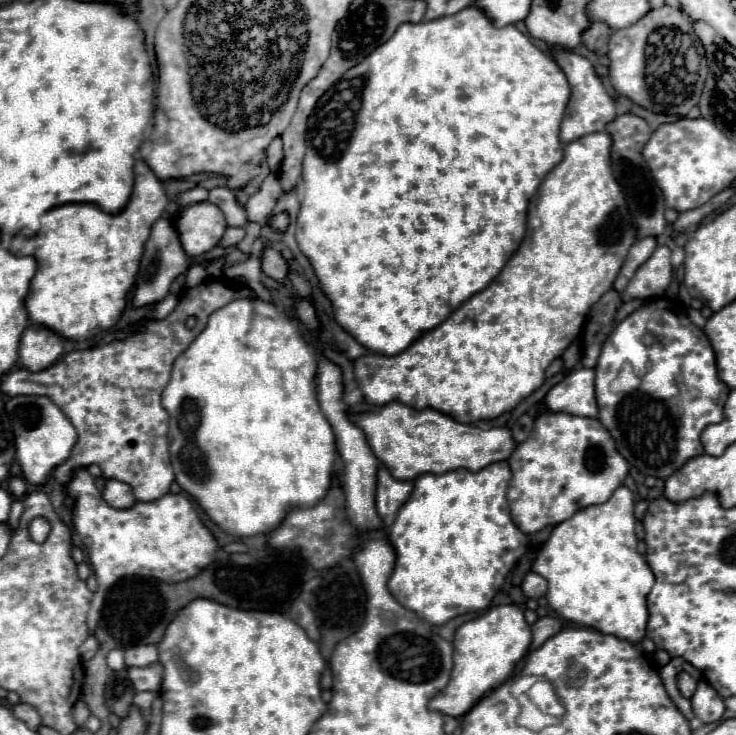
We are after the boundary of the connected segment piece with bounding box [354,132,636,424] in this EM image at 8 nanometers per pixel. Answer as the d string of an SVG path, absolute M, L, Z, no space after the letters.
M598 132L598 134L588 134L588 136L582 136L582 138L566 144L564 160L548 172L548 176L544 178L544 182L540 184L536 196L530 202L526 238L522 240L522 246L516 250L516 254L508 260L508 264L500 272L500 276L486 290L474 294L466 304L462 304L458 310L454 310L450 314L450 318L446 318L446 322L442 322L434 330L420 336L406 352L402 352L398 356L366 354L366 356L360 356L354 362L354 374L356 374L358 386L364 394L364 400L370 402L370 404L378 404L378 406L384 406L388 402L400 402L400 404L406 404L414 410L434 408L434 410L450 414L452 418L456 418L460 422L466 422L466 424L472 424L472 422L478 422L478 420L490 420L490 418L496 418L496 416L500 416L508 410L514 410L516 404L520 404L524 398L528 398L532 392L536 392L542 386L544 372L546 372L548 364L562 356L562 352L570 346L574 336L580 332L580 326L582 326L586 314L590 312L590 308L600 300L600 296L604 292L608 292L612 288L612 284L618 276L618 270L620 270L620 266L622 266L622 262L628 254L628 248L634 242L636 242L636 236L634 236L634 228L630 226L630 214L626 210L626 200L622 198L622 190L620 190L618 182L614 182L614 176L612 176L612 170L610 170L610 136L606 132Z

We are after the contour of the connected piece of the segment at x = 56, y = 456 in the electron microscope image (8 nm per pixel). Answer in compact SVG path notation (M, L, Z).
M16 396L6 402L6 412L12 420L14 436L16 436L16 460L22 468L24 480L34 486L48 484L54 468L64 464L78 440L78 434L72 422L50 402L46 396Z

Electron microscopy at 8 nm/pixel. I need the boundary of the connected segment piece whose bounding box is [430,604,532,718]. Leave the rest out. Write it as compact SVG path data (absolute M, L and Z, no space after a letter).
M514 604L488 608L482 616L462 624L452 642L454 668L450 682L442 692L438 692L432 698L430 708L454 718L464 716L484 694L488 694L494 686L510 678L518 660L528 652L530 642L532 642L532 628L524 620L524 612Z

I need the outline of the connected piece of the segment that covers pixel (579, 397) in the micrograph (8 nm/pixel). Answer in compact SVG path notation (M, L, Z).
M578 368L556 384L546 396L548 410L562 410L584 418L596 418L598 406L594 396L594 370Z

